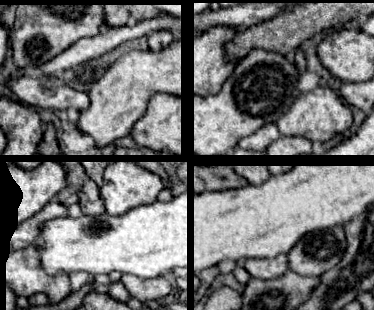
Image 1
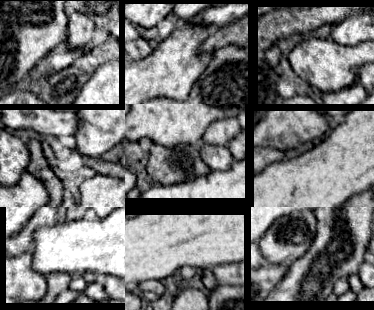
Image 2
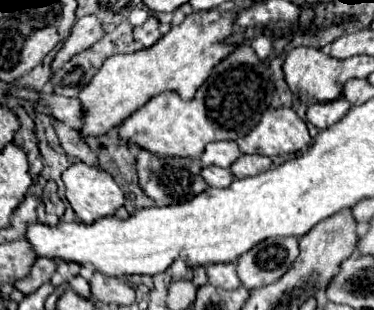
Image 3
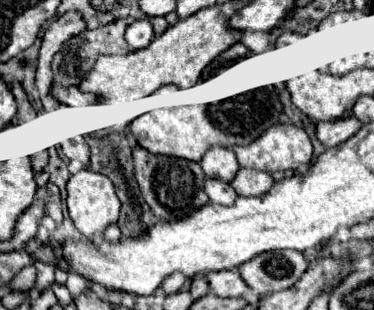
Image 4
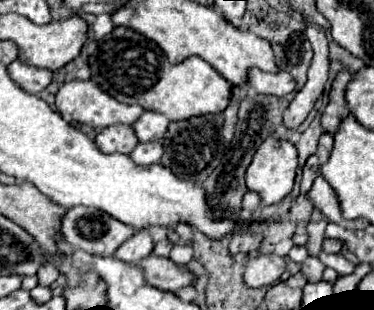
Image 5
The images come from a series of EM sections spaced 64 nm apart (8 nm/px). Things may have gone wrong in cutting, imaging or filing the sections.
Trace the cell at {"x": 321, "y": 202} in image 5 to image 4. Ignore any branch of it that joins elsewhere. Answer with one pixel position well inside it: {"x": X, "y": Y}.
{"x": 29, "y": 225}

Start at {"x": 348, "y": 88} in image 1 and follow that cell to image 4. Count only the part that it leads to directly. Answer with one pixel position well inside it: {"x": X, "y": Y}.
{"x": 334, "y": 133}

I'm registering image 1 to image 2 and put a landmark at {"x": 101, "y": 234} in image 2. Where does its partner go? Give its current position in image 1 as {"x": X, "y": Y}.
{"x": 121, "y": 233}

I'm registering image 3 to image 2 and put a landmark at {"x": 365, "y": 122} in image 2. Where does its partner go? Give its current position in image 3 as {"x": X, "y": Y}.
{"x": 344, "y": 136}

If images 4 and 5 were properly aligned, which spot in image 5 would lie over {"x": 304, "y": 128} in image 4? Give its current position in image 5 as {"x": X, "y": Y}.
{"x": 67, "y": 78}

